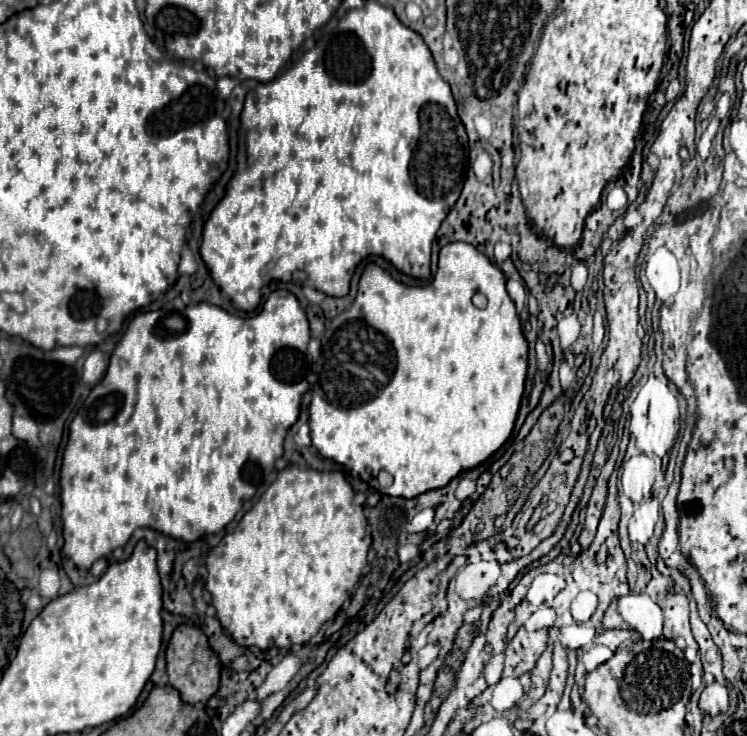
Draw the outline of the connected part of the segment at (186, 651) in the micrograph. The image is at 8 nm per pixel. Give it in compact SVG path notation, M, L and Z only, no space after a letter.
M180 624L166 650L166 670L170 684L180 692L186 704L206 704L220 686L220 660L208 646L206 634L198 626Z

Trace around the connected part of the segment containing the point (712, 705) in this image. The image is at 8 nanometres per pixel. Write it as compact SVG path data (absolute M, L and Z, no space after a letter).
M710 684L704 688L702 696L700 696L700 708L710 714L710 716L718 716L722 712L728 710L728 690L722 684Z

